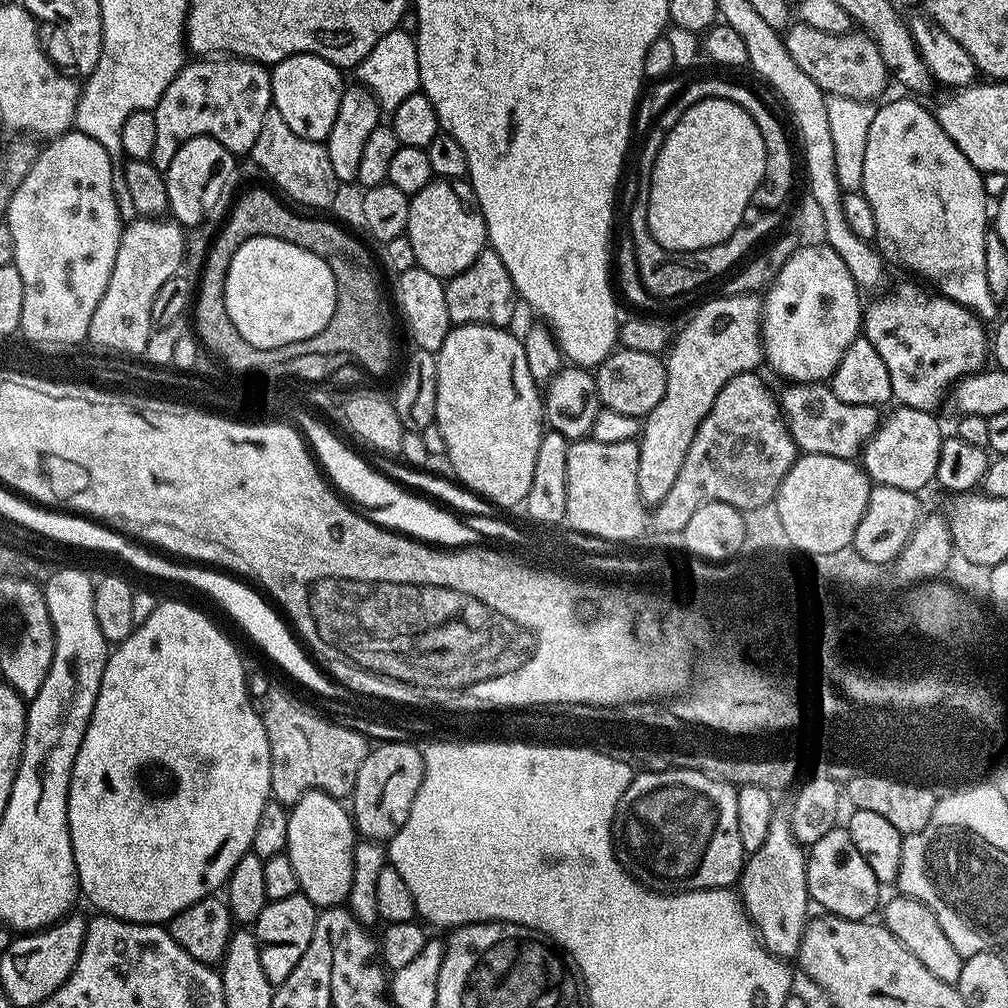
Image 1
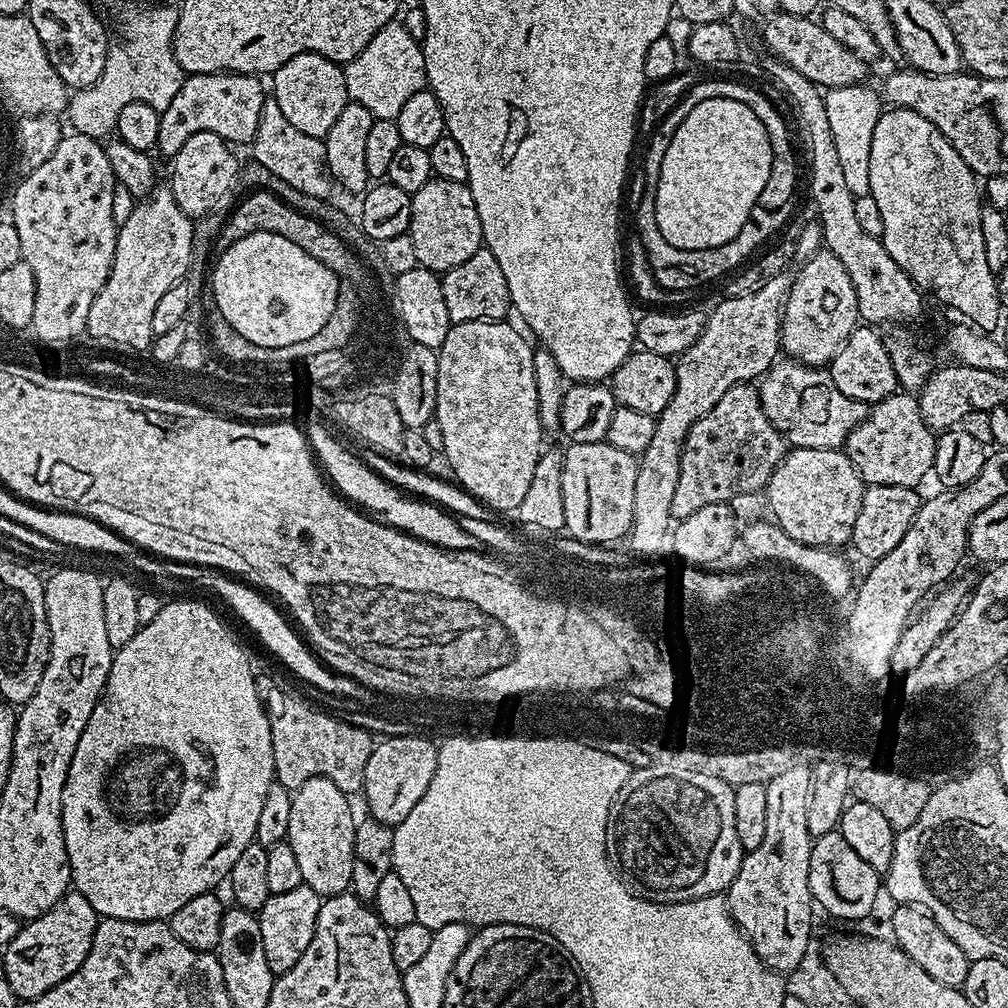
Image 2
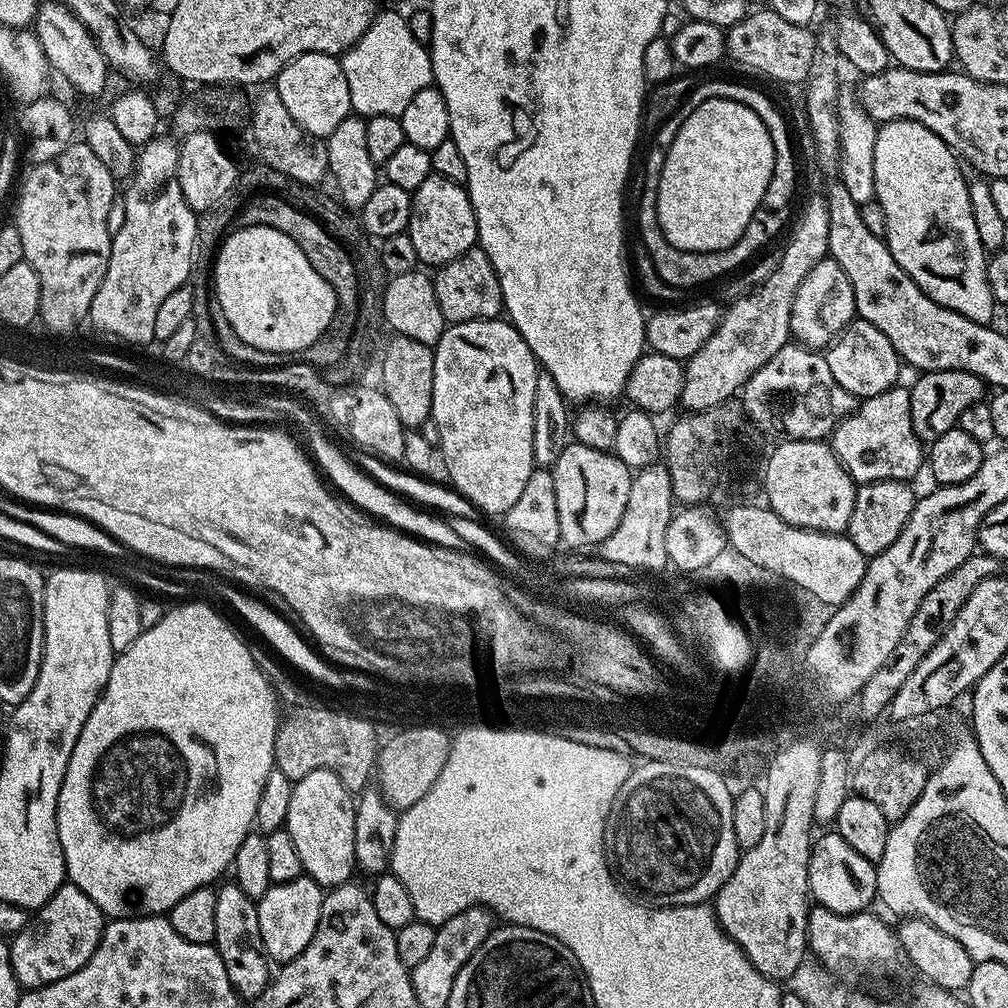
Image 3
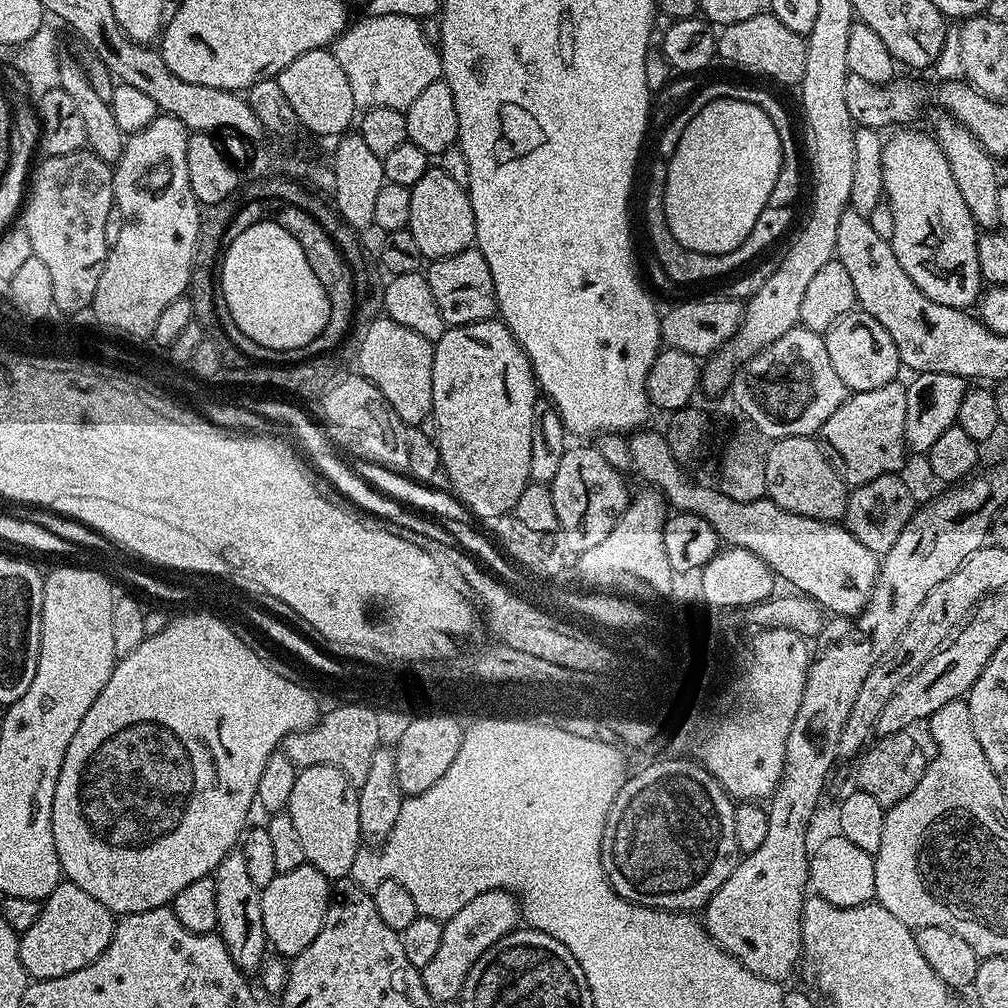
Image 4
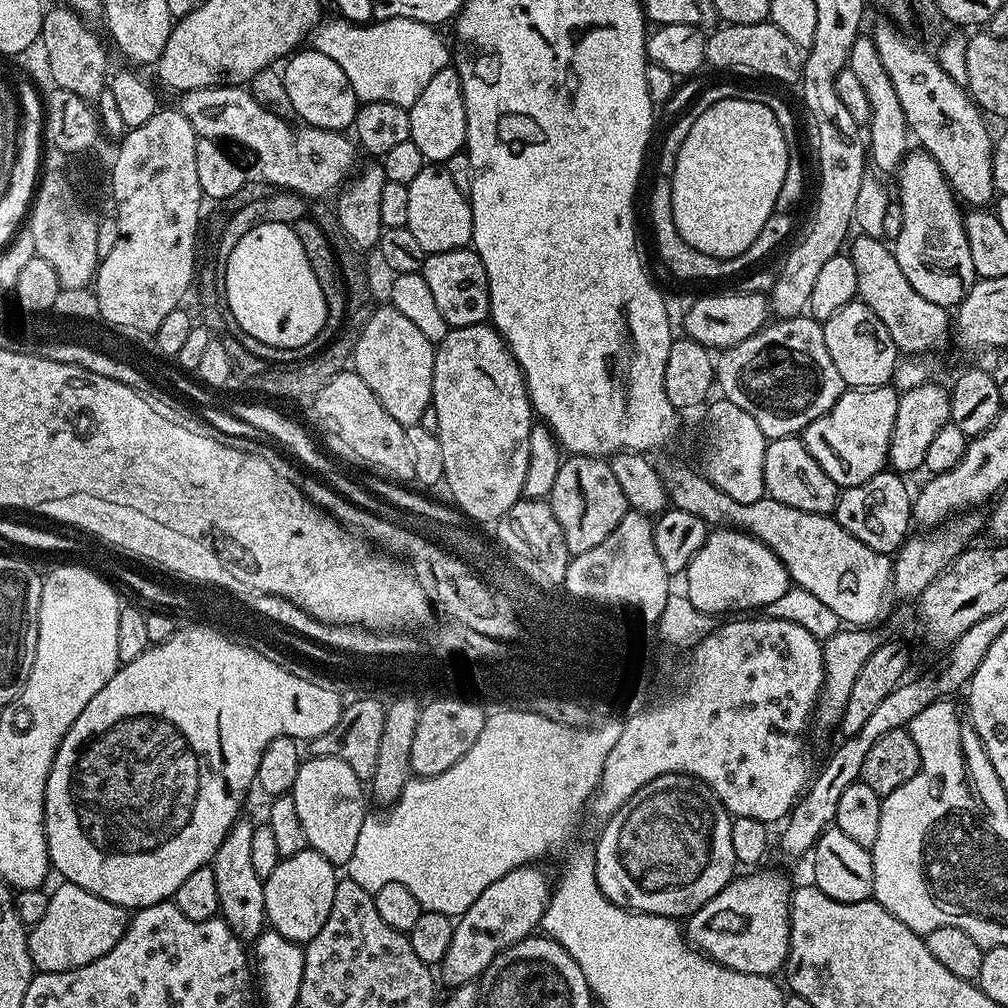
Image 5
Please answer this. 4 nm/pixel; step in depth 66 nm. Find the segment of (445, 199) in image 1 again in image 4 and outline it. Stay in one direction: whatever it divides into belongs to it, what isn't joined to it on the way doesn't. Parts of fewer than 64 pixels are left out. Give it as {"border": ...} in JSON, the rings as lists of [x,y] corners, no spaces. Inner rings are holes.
{"border":[[[429,170],[425,176],[418,178],[410,194],[407,229],[414,234],[414,242],[418,242],[418,250],[422,250],[424,259],[428,262],[473,247],[476,219],[472,199],[468,196],[465,185],[454,182],[454,178],[439,170]]]}

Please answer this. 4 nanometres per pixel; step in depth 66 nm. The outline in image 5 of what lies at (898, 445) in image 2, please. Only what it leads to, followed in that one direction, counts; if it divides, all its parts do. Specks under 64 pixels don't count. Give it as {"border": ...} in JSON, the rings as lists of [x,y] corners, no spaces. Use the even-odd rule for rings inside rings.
{"border":[[[892,386],[848,388],[826,414],[804,428],[802,439],[806,450],[814,454],[814,462],[818,462],[842,490],[885,471],[899,401],[900,392]]]}

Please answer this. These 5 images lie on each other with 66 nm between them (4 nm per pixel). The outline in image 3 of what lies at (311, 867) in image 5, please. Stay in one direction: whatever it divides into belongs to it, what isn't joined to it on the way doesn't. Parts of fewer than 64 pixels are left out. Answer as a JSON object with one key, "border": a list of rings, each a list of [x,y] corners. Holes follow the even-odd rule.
{"border":[[[303,875],[294,878],[294,882],[282,882],[273,884],[256,901],[258,910],[258,927],[262,929],[262,946],[264,955],[269,961],[283,966],[298,958],[306,946],[314,938],[314,930],[318,930],[318,922],[322,914],[322,902],[325,889],[318,882],[314,882],[309,876]]]}

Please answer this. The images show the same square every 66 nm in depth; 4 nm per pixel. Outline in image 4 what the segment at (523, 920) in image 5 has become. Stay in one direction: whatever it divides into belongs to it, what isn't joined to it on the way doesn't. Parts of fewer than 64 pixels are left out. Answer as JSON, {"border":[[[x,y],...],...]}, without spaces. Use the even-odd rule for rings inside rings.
{"border":[[[495,888],[478,894],[478,898],[470,898],[470,902],[466,902],[466,906],[458,910],[458,914],[443,921],[442,942],[434,954],[434,959],[426,962],[420,973],[426,986],[426,994],[430,994],[430,998],[437,1005],[456,1000],[474,962],[478,962],[478,958],[482,958],[482,954],[486,954],[486,950],[494,946],[494,942],[515,932],[521,920],[522,913],[517,897],[513,893],[505,892],[503,888]]]}

